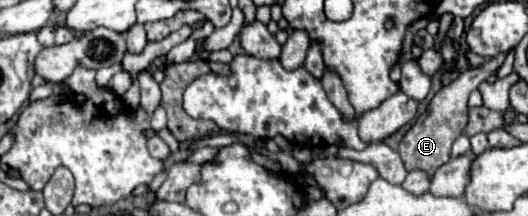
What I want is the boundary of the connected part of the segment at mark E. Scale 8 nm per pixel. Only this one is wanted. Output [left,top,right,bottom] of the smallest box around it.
[398,54,506,178]

